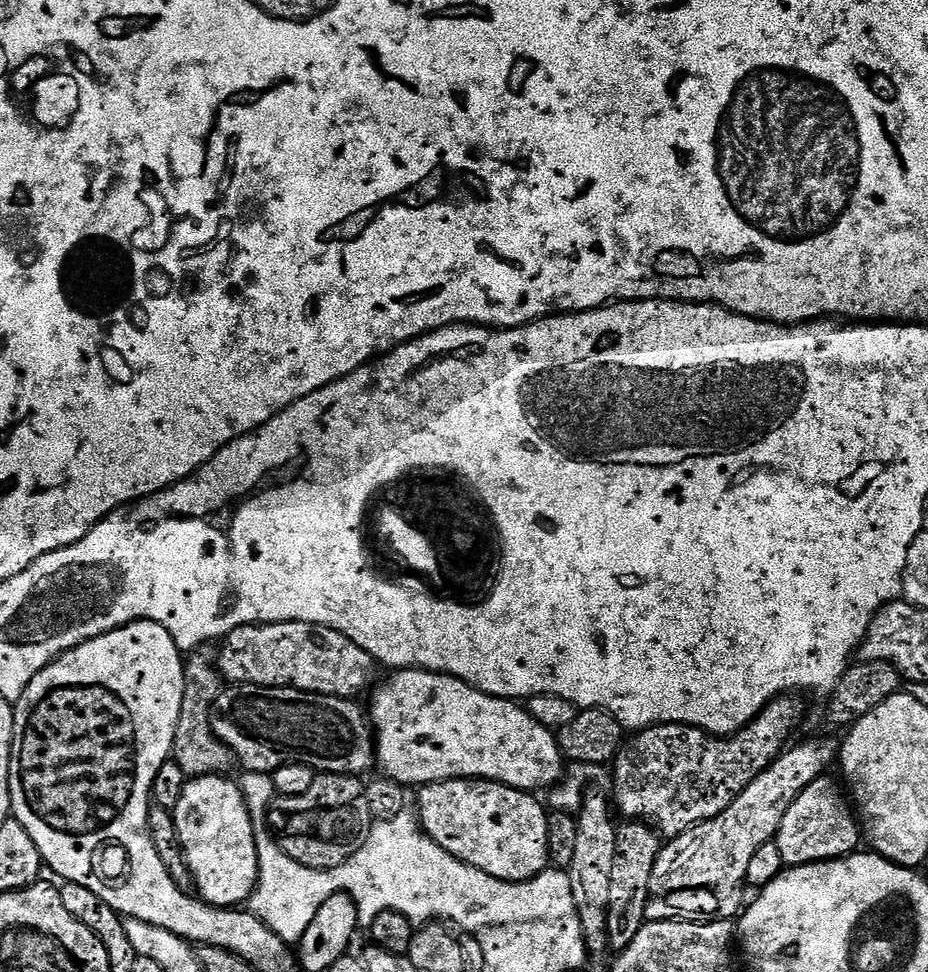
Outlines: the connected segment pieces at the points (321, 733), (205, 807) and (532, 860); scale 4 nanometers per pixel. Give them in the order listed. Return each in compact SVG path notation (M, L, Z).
M232 686L221 691L212 707L212 729L217 738L232 751L241 769L249 772L277 772L282 766L305 764L323 774L363 777L376 759L374 729L369 717L356 705L355 699L343 700L337 696L320 696L297 688L256 688L251 696L244 686Z
M227 775L219 776L197 776L187 781L188 785L180 792L180 797L176 800L176 808L174 807L174 815L176 817L176 829L178 830L178 838L180 845L184 851L184 860L188 864L188 869L192 875L192 882L195 891L198 893L199 899L205 904L213 904L215 908L235 908L251 901L252 892L256 888L256 883L260 881L260 867L258 866L258 850L256 849L256 831L252 825L252 819L248 813L248 803L244 800L244 793L240 791L240 785L235 779L229 778Z
M443 780L437 784L425 784L419 789L420 808L418 815L420 817L420 827L424 833L434 841L442 850L449 852L454 858L458 858L463 864L470 865L471 868L482 870L499 880L505 880L511 884L521 884L523 880L534 880L536 876L549 867L548 863L548 817L549 813L544 812L544 808L535 799L537 798L531 792L522 792L519 788L511 788L505 784L496 784L493 780Z

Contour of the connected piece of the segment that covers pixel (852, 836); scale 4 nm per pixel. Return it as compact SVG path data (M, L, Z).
M825 774L806 786L790 810L786 810L786 818L782 818L782 826L776 831L775 843L784 866L788 868L819 864L821 860L838 860L853 855L861 847L862 828L854 815L853 805L846 799L842 788L840 793L839 786L830 777Z

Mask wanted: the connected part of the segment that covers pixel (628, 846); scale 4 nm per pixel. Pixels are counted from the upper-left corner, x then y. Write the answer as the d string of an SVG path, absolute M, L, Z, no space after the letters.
M639 821L621 823L614 842L614 867L610 873L610 906L608 907L608 946L619 954L634 942L638 930L646 923L646 906L650 894L650 878L654 874L654 862L658 862L662 837L655 828Z

